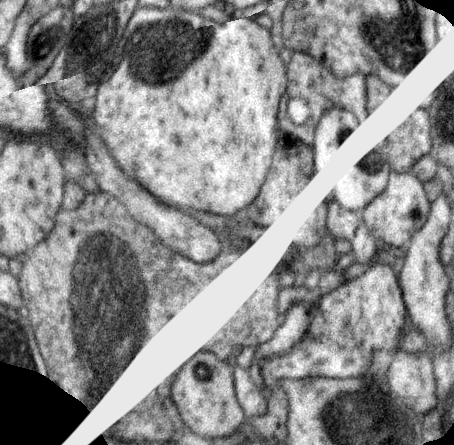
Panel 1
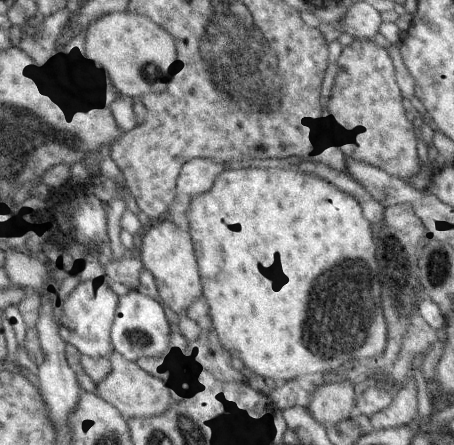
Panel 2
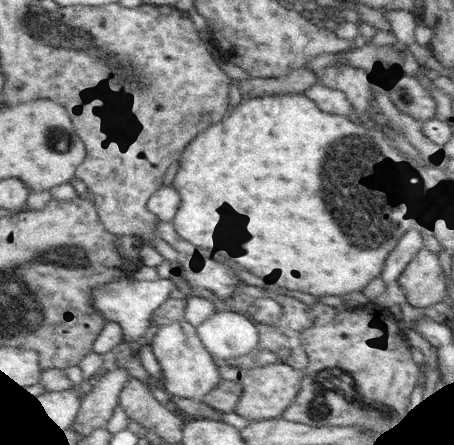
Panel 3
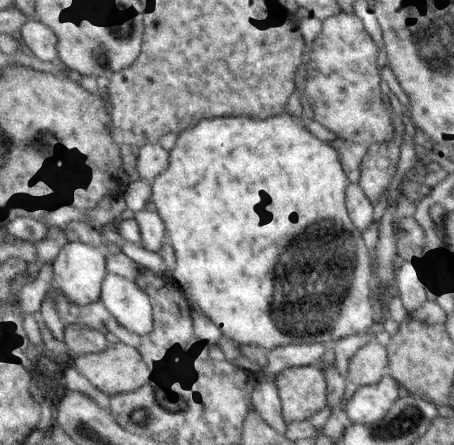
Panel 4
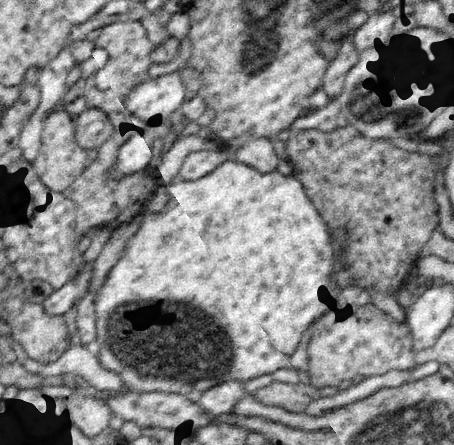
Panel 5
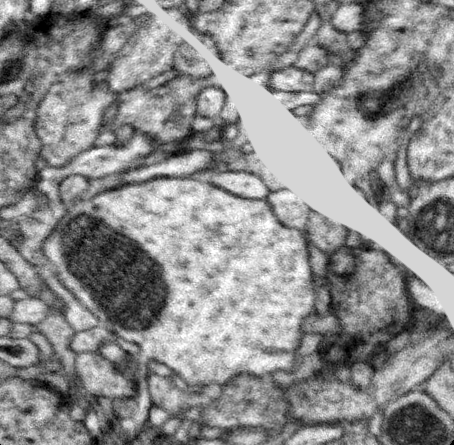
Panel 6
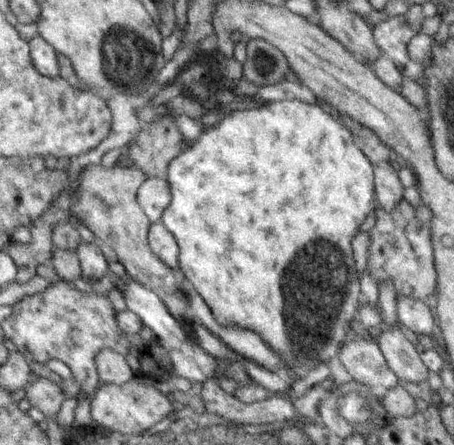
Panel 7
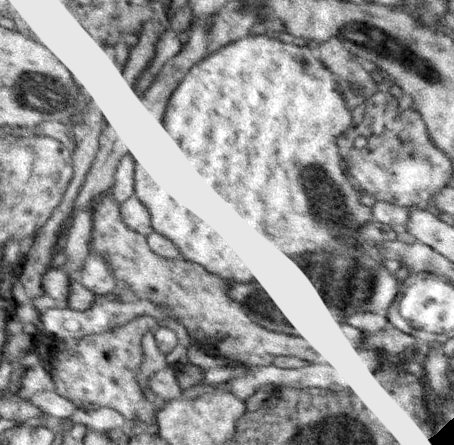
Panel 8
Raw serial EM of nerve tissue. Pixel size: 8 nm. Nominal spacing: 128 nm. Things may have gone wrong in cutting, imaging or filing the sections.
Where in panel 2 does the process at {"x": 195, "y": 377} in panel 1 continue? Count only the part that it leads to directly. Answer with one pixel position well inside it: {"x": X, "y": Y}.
{"x": 140, "y": 57}

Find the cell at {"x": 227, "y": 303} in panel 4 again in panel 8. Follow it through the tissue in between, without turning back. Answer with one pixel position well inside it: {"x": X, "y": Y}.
{"x": 251, "y": 153}

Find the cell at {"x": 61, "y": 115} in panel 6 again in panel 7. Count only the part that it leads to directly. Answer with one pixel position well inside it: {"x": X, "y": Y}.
{"x": 278, "y": 408}

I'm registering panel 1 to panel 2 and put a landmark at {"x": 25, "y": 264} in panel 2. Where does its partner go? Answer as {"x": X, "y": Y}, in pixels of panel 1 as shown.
{"x": 417, "y": 296}

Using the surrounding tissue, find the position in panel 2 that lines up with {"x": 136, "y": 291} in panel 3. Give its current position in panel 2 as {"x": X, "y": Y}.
{"x": 106, "y": 227}

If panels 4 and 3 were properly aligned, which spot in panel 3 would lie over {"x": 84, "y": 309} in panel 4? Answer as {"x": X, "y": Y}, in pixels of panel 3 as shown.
{"x": 206, "y": 366}

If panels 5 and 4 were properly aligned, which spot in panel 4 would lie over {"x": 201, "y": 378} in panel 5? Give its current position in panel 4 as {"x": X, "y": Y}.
{"x": 349, "y": 243}

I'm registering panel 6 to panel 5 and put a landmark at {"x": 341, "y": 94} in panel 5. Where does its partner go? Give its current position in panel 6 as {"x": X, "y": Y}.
{"x": 414, "y": 193}

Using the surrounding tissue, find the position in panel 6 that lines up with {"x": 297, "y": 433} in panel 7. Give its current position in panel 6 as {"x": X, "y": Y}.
{"x": 22, "y": 189}

